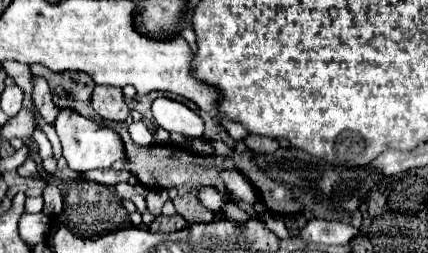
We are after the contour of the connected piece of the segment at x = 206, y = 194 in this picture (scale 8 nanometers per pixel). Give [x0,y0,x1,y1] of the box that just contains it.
[198,187,226,213]

